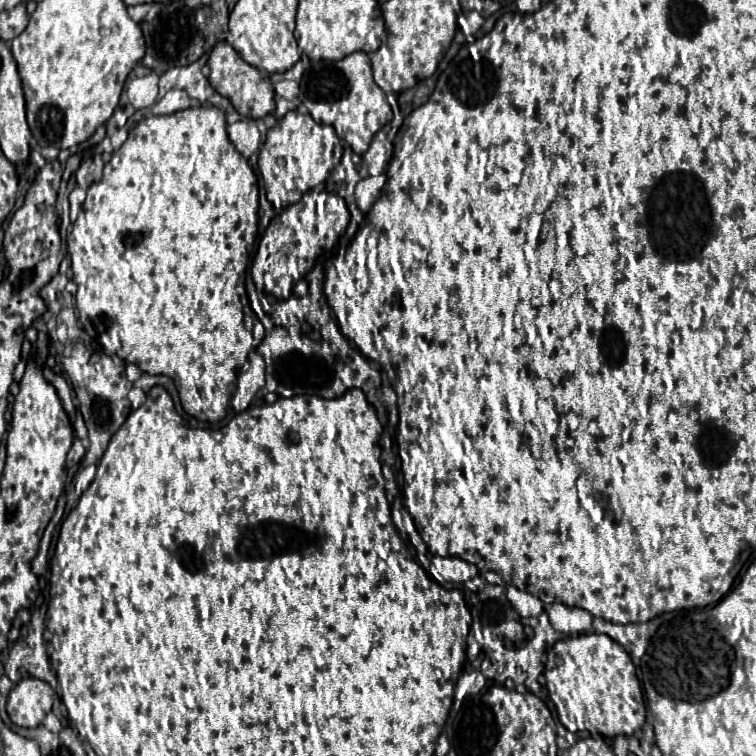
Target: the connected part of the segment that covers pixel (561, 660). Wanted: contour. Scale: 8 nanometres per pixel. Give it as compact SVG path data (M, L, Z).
M580 634L558 640L548 652L544 676L559 720L570 732L587 730L592 738L613 739L618 734L630 736L644 726L646 704L634 664L610 636Z

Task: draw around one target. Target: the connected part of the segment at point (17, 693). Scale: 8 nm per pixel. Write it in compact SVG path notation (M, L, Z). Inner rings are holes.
M38 678L20 680L8 694L6 712L10 720L24 728L36 728L52 708L54 690Z

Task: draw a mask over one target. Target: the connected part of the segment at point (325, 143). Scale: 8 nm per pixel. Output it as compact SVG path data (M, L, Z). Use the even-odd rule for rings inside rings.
M288 112L274 128L268 130L266 142L258 156L258 171L264 178L266 196L276 212L298 202L302 194L322 184L337 166L343 154L341 141L334 128L316 124L310 114Z

